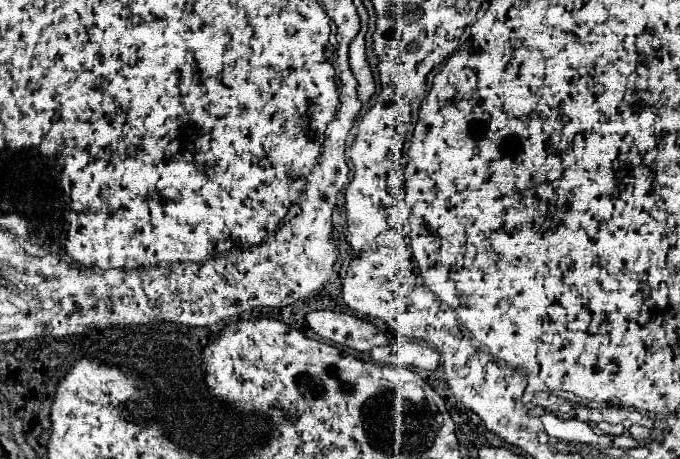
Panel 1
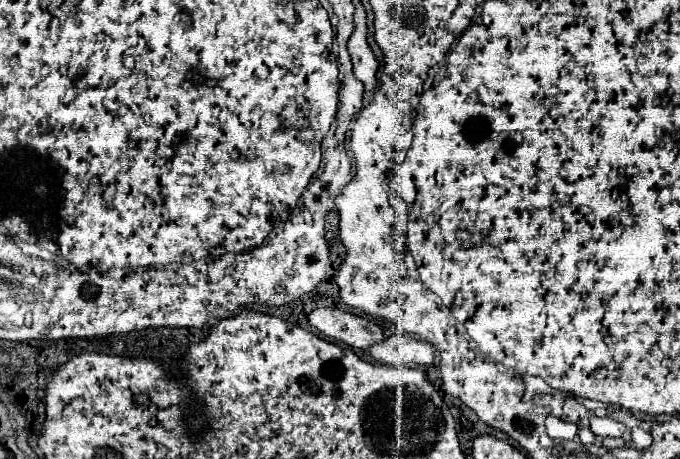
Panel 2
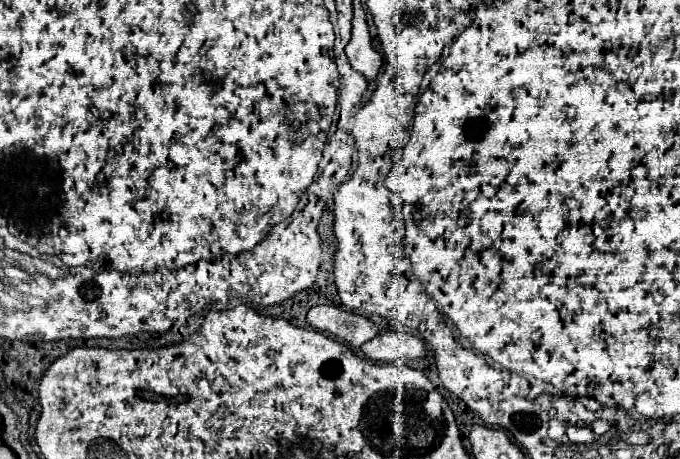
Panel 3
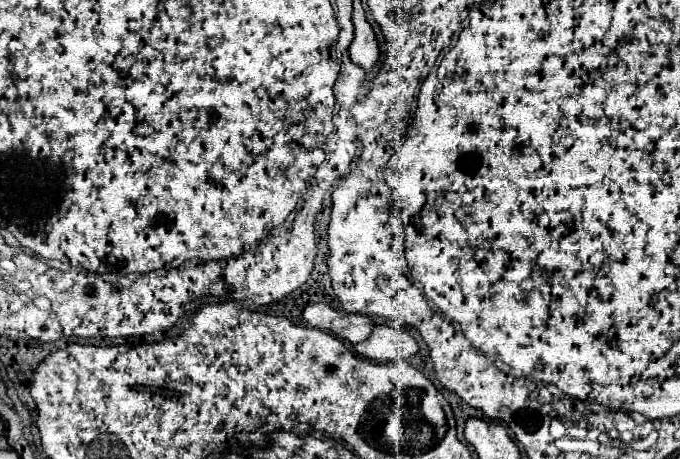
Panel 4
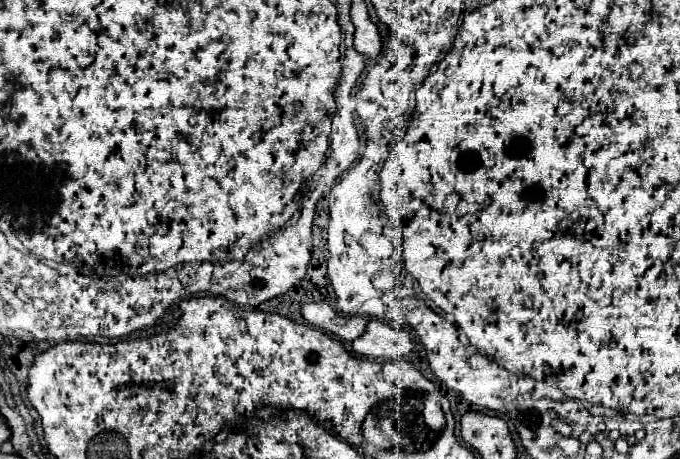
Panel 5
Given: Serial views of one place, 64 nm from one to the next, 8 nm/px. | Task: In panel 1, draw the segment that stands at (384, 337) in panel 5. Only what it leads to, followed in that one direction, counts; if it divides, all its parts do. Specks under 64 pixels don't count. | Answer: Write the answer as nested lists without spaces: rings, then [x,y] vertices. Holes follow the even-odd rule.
[[[394,340],[388,346],[372,348],[370,356],[378,364],[386,366],[414,366],[422,370],[436,370],[438,366],[438,352],[422,342],[410,340]]]

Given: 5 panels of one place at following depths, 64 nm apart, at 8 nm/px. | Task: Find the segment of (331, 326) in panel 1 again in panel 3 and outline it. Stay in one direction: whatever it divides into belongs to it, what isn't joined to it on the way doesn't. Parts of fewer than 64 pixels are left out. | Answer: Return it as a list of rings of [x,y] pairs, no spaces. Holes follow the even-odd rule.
[[[314,306],[306,314],[306,322],[320,330],[336,336],[340,342],[350,346],[362,346],[378,334],[378,326],[366,316],[338,310],[334,306]]]

